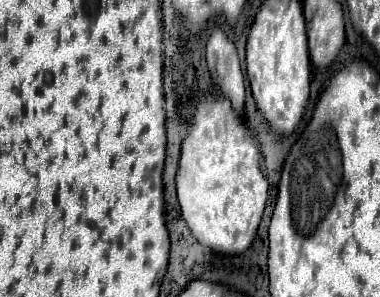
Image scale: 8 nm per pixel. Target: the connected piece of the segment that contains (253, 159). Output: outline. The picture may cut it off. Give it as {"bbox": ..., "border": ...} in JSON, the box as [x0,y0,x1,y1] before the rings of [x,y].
{"bbox":[176,93,268,255],"border":[[[220,93],[198,99],[194,123],[182,143],[176,193],[184,221],[204,247],[238,255],[252,245],[268,201],[264,157],[252,129],[234,115],[230,101]]]}

